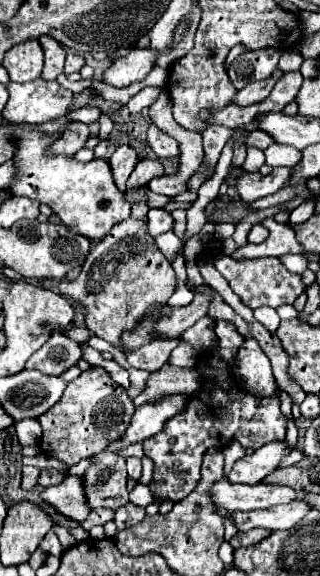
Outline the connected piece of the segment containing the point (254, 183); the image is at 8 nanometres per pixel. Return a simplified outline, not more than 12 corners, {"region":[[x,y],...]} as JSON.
{"region":[[274,168],[270,176],[242,172],[234,186],[250,204],[278,192],[294,168]]}

